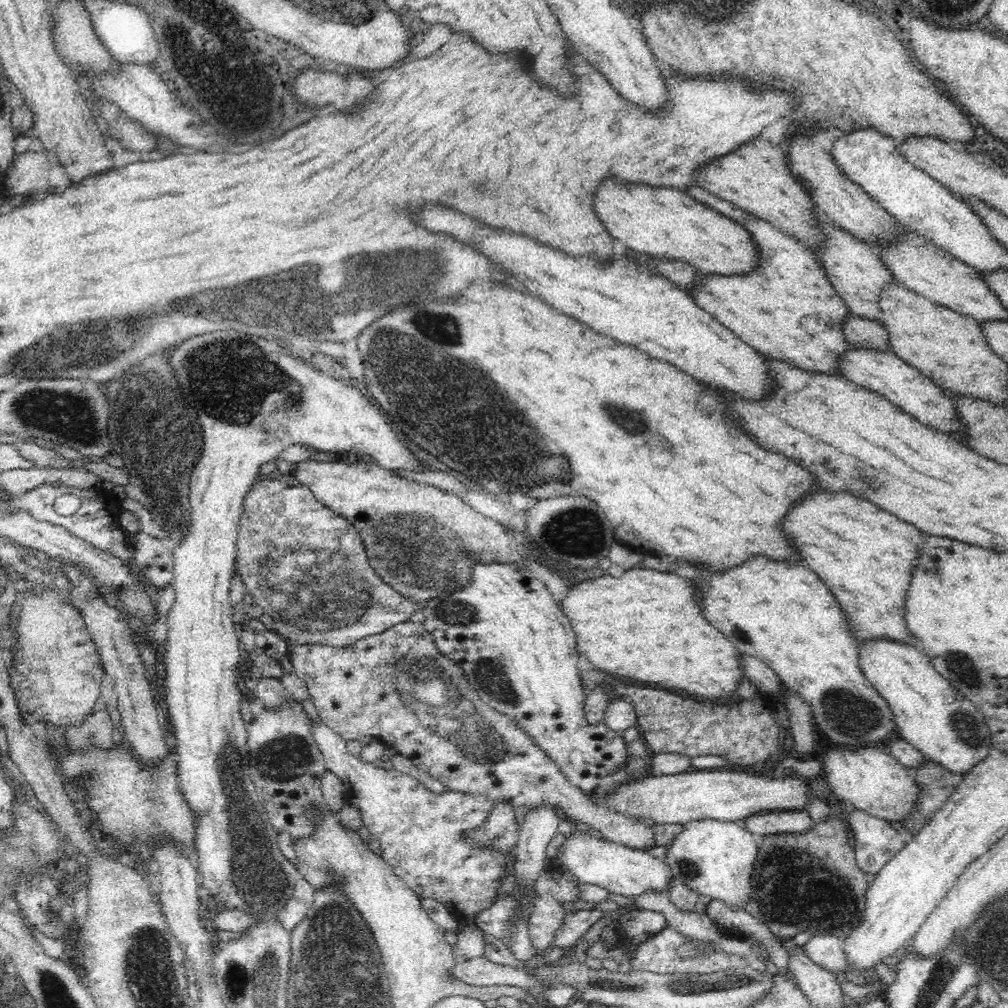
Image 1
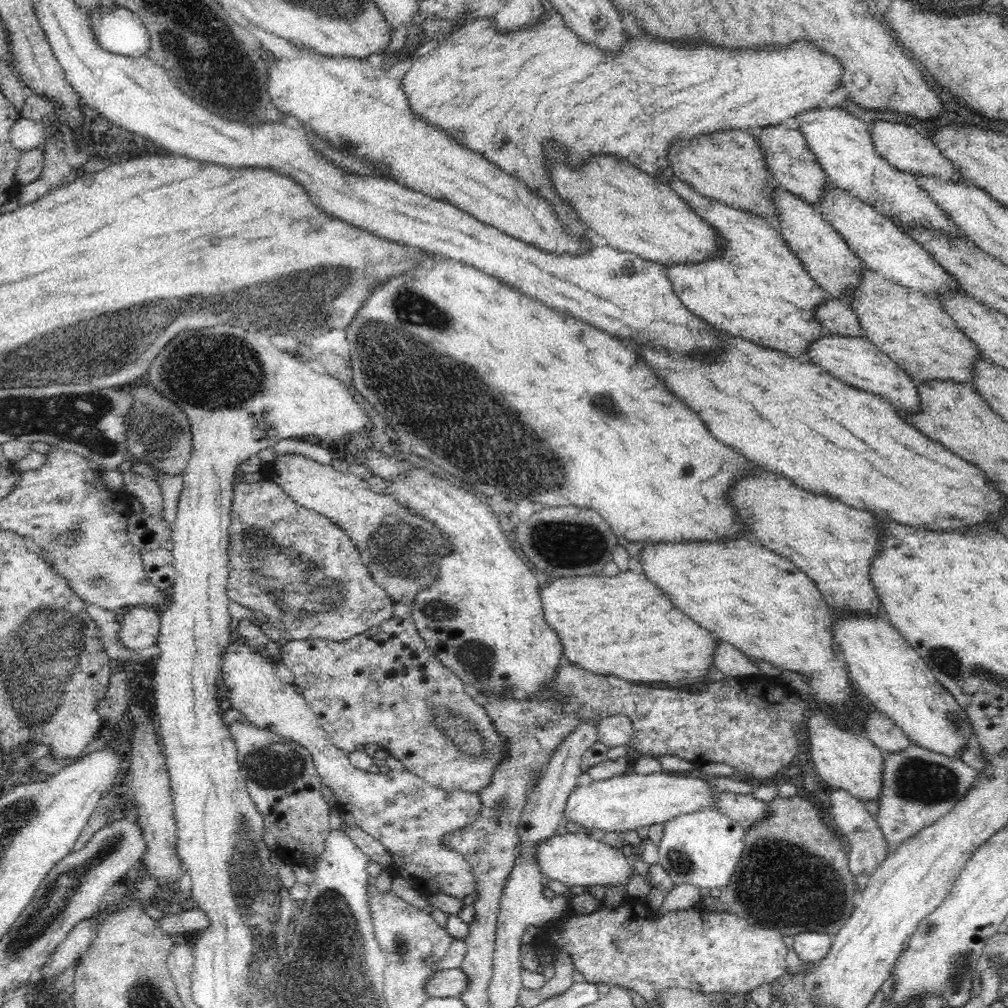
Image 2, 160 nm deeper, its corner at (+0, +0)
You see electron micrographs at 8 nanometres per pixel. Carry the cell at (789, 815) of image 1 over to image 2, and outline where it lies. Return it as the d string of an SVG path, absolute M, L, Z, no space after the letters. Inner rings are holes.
M724 791L715 802L715 809L749 829L756 821L767 816L769 804L755 799L752 794Z

